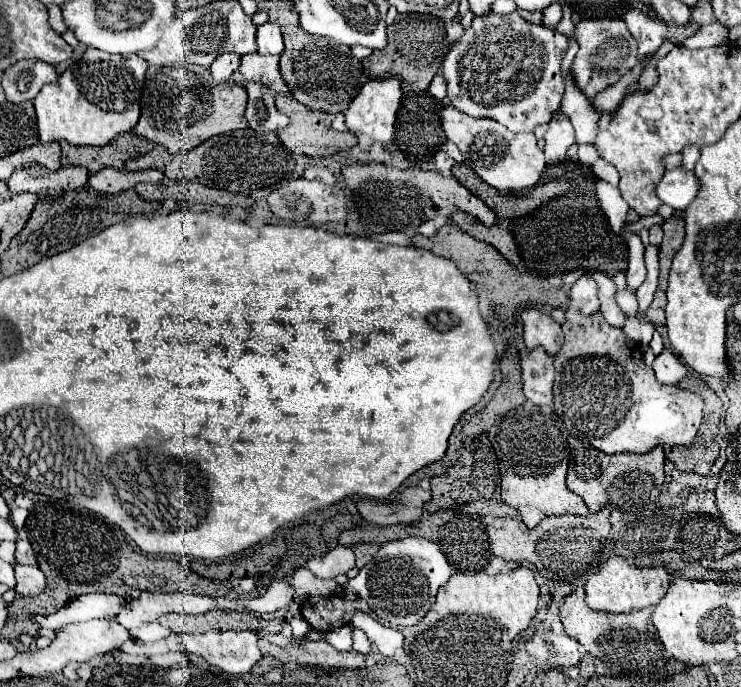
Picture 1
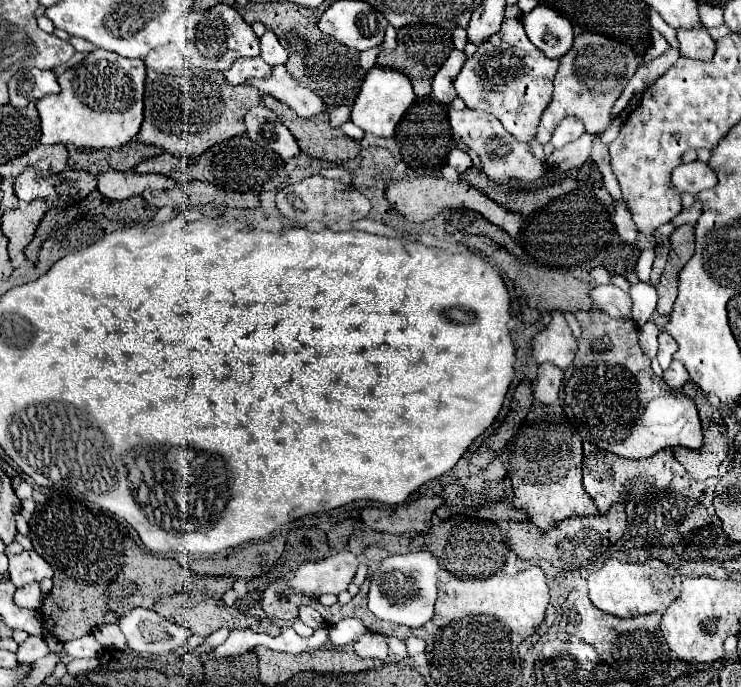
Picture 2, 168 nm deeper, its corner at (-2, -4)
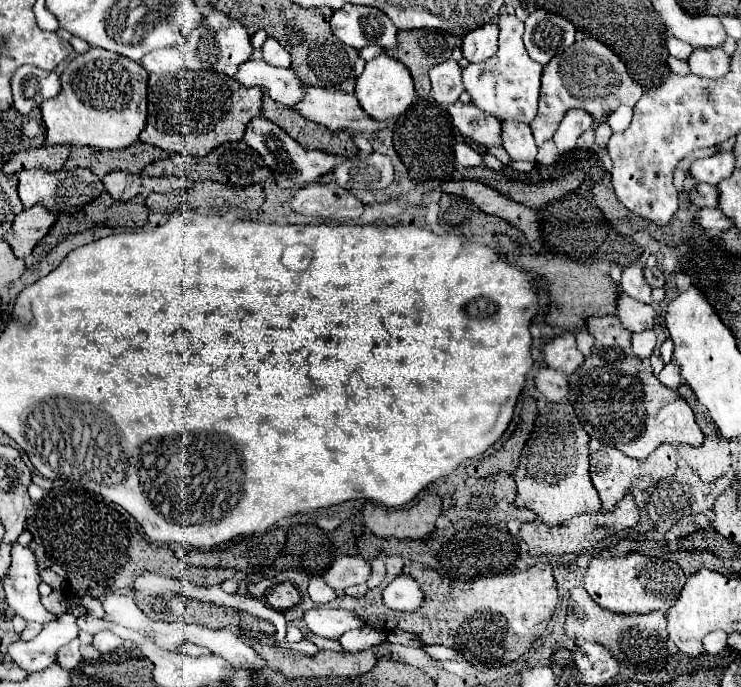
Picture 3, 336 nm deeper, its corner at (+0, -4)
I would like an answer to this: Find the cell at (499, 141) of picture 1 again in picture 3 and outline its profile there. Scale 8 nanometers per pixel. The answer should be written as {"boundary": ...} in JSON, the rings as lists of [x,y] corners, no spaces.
{"boundary":[[[453,103],[447,107],[453,125],[461,131],[463,137],[483,145],[483,147],[501,147],[501,123],[493,115],[477,109],[471,103]]]}

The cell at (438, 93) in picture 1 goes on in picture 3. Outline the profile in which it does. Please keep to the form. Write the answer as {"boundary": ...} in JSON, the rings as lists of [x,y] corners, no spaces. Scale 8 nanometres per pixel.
{"boundary":[[[449,59],[429,71],[429,79],[433,85],[433,97],[439,105],[447,107],[459,99],[465,91],[461,83],[461,65],[455,59]]]}

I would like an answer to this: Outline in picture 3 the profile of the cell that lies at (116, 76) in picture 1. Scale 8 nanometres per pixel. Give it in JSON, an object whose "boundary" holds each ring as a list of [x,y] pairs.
{"boundary":[[[95,47],[67,65],[61,85],[57,97],[39,105],[47,145],[77,143],[93,149],[125,149],[137,141],[147,117],[147,71],[141,63]]]}

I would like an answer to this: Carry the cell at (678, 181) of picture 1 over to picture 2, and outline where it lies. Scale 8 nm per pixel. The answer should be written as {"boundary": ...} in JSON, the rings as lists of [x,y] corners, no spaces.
{"boundary":[[[693,161],[683,163],[673,171],[673,183],[679,193],[689,191],[691,195],[697,195],[703,189],[711,189],[717,185],[715,171],[705,161]]]}

